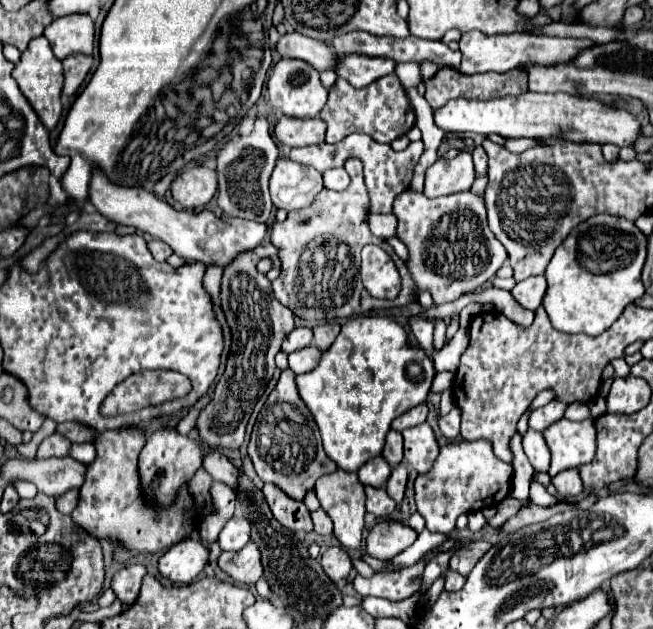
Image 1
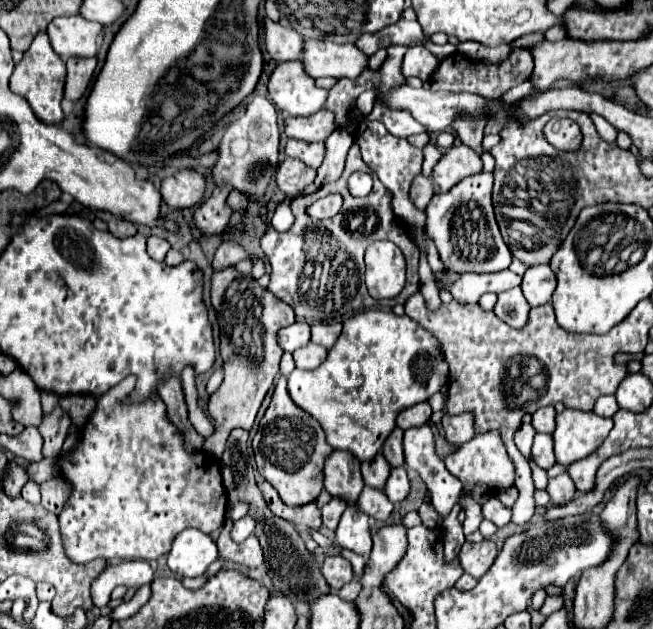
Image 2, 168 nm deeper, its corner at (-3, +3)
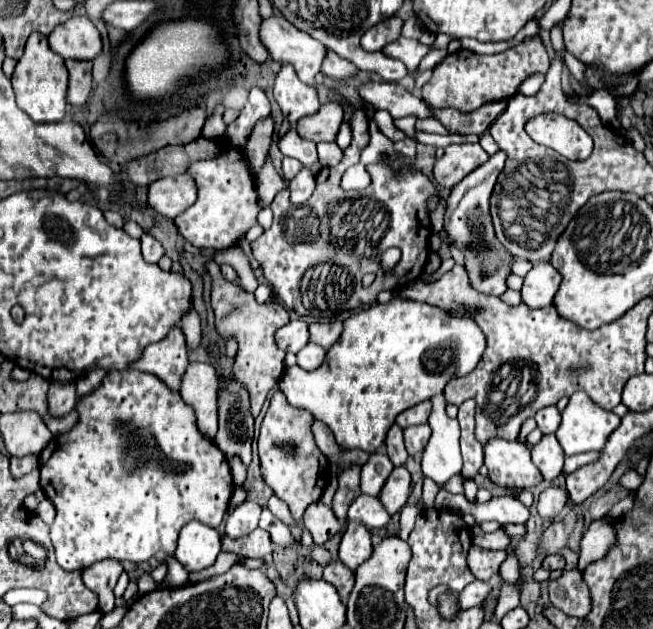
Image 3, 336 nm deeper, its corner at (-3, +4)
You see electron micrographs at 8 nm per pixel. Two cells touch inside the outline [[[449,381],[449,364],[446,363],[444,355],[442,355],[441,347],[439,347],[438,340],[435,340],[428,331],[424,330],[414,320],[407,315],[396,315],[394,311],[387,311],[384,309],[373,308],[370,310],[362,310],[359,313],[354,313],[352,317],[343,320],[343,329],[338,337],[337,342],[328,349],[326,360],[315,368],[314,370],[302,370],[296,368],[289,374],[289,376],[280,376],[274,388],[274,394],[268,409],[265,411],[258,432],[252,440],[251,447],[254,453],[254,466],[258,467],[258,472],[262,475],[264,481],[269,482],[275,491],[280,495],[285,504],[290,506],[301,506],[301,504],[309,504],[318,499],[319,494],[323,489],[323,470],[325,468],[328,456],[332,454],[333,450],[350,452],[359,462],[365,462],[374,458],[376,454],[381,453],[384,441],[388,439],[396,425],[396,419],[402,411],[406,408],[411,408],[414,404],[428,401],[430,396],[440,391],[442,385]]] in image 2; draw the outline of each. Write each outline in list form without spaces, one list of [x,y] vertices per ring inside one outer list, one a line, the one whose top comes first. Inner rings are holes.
[[[370,308],[343,320],[337,342],[318,368],[296,368],[287,380],[292,400],[318,419],[328,445],[365,462],[381,453],[402,411],[428,401],[449,381],[449,364],[438,340],[409,316]]]
[[[280,376],[274,394],[265,411],[258,432],[252,440],[254,466],[264,481],[269,482],[285,504],[301,506],[318,499],[323,489],[323,470],[333,448],[328,445],[322,425],[318,419],[305,412],[290,396],[287,376]]]

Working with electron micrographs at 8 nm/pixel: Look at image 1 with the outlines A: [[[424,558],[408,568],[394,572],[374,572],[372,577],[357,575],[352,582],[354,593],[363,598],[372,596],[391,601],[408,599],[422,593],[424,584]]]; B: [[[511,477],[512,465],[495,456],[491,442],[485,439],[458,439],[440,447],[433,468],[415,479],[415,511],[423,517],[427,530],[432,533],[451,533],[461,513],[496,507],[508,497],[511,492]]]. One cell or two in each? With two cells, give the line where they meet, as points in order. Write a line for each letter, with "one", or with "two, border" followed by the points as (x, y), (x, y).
A: one
B: one

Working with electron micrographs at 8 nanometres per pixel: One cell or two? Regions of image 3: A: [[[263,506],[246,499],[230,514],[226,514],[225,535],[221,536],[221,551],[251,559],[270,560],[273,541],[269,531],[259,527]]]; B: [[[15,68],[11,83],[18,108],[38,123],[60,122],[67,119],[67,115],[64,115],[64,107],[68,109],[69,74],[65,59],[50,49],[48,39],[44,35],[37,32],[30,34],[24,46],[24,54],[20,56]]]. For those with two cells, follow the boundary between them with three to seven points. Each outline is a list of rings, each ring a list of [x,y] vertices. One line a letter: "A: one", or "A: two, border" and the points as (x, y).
A: two, border (258, 527), (238, 538), (225, 535)
B: one

